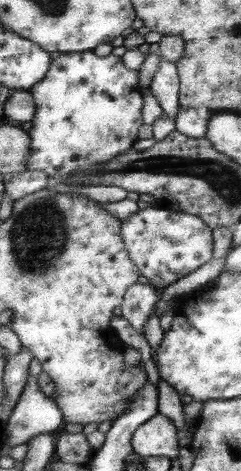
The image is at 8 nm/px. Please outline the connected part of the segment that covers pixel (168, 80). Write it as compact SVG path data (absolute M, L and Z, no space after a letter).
M160 60L158 68L151 78L150 93L156 98L170 121L174 123L176 110L179 108L177 102L179 77L174 63Z

